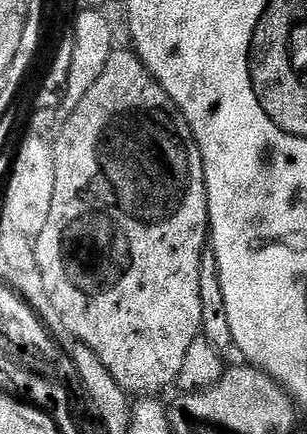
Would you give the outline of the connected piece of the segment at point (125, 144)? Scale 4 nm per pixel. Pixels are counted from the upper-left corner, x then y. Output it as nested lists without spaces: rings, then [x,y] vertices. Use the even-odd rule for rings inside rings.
[[[119,48],[111,55],[109,64],[105,64],[105,73],[97,80],[97,84],[93,84],[93,88],[89,88],[85,100],[79,102],[78,109],[62,123],[63,131],[59,139],[54,139],[56,186],[53,188],[49,216],[33,242],[34,265],[43,277],[43,290],[52,308],[59,313],[64,328],[76,338],[74,341],[86,346],[94,357],[99,358],[104,368],[112,374],[115,383],[126,390],[128,395],[155,396],[158,390],[165,389],[170,382],[171,385],[178,383],[181,364],[185,364],[185,352],[189,352],[189,344],[193,344],[193,340],[200,337],[202,331],[199,329],[203,326],[203,249],[206,251],[209,246],[207,184],[199,143],[191,135],[191,127],[179,111],[179,105],[160,88],[159,81],[150,74],[138,53],[128,50]],[[130,230],[131,254],[139,258],[139,266],[95,266],[95,242],[123,242]]]

